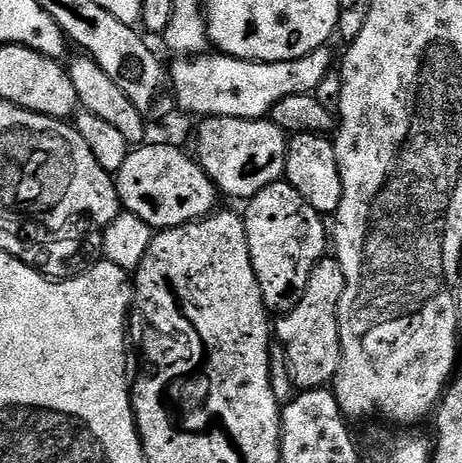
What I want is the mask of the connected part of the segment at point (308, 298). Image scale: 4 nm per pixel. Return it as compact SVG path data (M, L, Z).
M324 257L314 267L312 277L300 297L300 301L291 311L285 312L282 319L276 323L276 343L284 349L286 354L286 368L290 374L291 384L298 389L322 389L333 380L334 374L342 360L342 346L340 345L340 329L338 328L338 306L340 297L344 293L344 269L337 258Z

